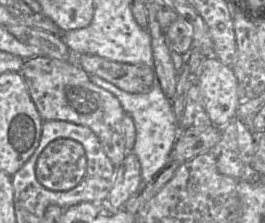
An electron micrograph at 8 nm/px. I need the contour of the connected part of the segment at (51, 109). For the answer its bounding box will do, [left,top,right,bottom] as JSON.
[19,59,129,166]

